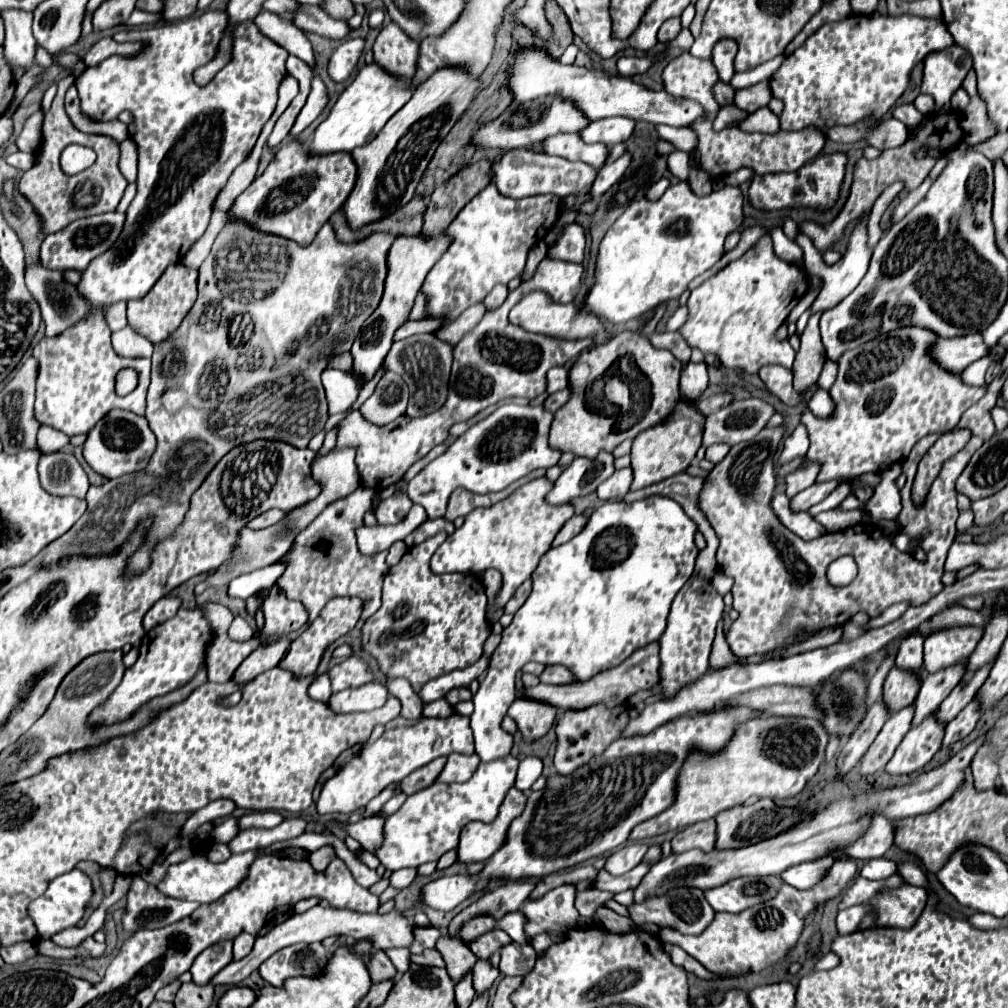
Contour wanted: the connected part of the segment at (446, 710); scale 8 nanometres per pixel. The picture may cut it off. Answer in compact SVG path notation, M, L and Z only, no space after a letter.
M445 698L438 699L429 704L425 704L423 707L422 715L424 717L449 717L454 714L455 710L446 701Z

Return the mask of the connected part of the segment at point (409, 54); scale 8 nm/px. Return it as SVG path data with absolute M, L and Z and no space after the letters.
M390 21L380 29L372 53L374 61L388 73L396 75L396 79L410 79L414 75L418 43L410 39L396 23Z

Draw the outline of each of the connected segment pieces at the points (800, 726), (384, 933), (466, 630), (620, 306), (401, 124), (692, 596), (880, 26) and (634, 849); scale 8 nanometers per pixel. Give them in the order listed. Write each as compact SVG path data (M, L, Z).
M760 717L738 727L728 747L716 757L692 753L678 779L678 797L664 813L640 823L630 833L630 841L640 841L666 831L712 819L720 811L742 805L748 797L790 799L798 795L816 775L824 761L828 731L818 719L808 717Z
M316 905L316 907L308 909L306 913L290 915L284 923L272 927L264 937L256 937L252 953L248 957L240 959L240 961L232 961L228 967L224 967L212 979L212 985L218 985L218 983L236 985L236 983L244 981L252 971L256 971L276 951L280 951L280 949L284 949L288 945L294 945L294 943L316 943L316 941L322 941L322 939L334 937L334 935L346 935L346 937L352 937L356 941L370 939L376 949L410 947L414 943L414 923L410 919L406 919L404 915L400 915L398 911L378 915L378 913L358 913L358 911L350 911L350 909L334 909L334 907Z
M438 533L410 547L404 557L390 567L384 579L382 607L366 619L362 627L362 649L376 659L386 679L408 679L416 693L430 679L476 663L490 635L490 625L486 621L488 597L482 581L476 575L436 575L430 571L428 559L434 547L444 539L446 533Z
M678 181L678 183L670 185L668 191L666 191L660 199L656 199L656 201L650 201L650 199L646 199L646 197L642 197L640 201L634 201L634 203L628 205L628 209L614 221L614 225L608 229L608 233L604 235L604 239L602 239L602 243L600 243L598 257L596 257L594 285L590 287L590 291L588 291L586 299L584 299L584 305L582 305L584 313L592 313L592 315L596 315L596 317L604 317L604 319L610 321L610 323L626 323L626 321L630 321L630 319L636 319L636 317L644 315L644 313L650 311L650 309L656 309L658 305L662 305L662 303L666 303L666 301L670 301L670 299L678 299L678 297L682 295L682 291L688 287L688 283L690 283L694 277L702 275L706 269L710 269L710 267L724 255L724 239L726 239L728 233L732 233L734 229L738 229L740 223L742 223L742 191L740 191L738 187L730 187L730 185L724 185L722 189L714 191L714 193L708 195L708 197L698 197L698 195L692 191L690 183Z
M438 69L432 77L428 77L428 81L416 87L412 99L388 119L374 141L352 151L358 177L352 193L342 205L350 229L362 229L380 217L388 217L388 213L402 209L414 197L416 185L438 143L470 107L478 85L480 81L472 81L460 69Z
M690 577L672 601L668 613L668 625L660 637L660 691L662 699L672 699L684 687L692 685L708 669L708 655L712 649L714 633L724 611L724 601L716 593L710 581L702 577Z
M852 15L846 21L836 21L822 25L814 35L810 35L802 47L798 47L770 79L772 95L784 101L784 111L780 115L780 127L786 131L800 131L808 125L820 129L830 129L834 125L852 125L864 117L882 117L886 115L896 99L908 87L910 71L920 63L926 53L938 51L954 45L952 35L948 33L944 21L928 17L866 17Z
M632 843L632 845L626 845L622 849L618 849L616 853L612 853L608 859L606 859L606 865L604 869L610 873L610 875L624 875L626 871L634 869L644 853L646 853L646 845L644 843Z

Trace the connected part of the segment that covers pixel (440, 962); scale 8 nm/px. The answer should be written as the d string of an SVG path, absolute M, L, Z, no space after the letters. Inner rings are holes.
M426 949L420 955L412 955L412 963L418 965L430 965L430 967L444 967L444 959L436 949Z

